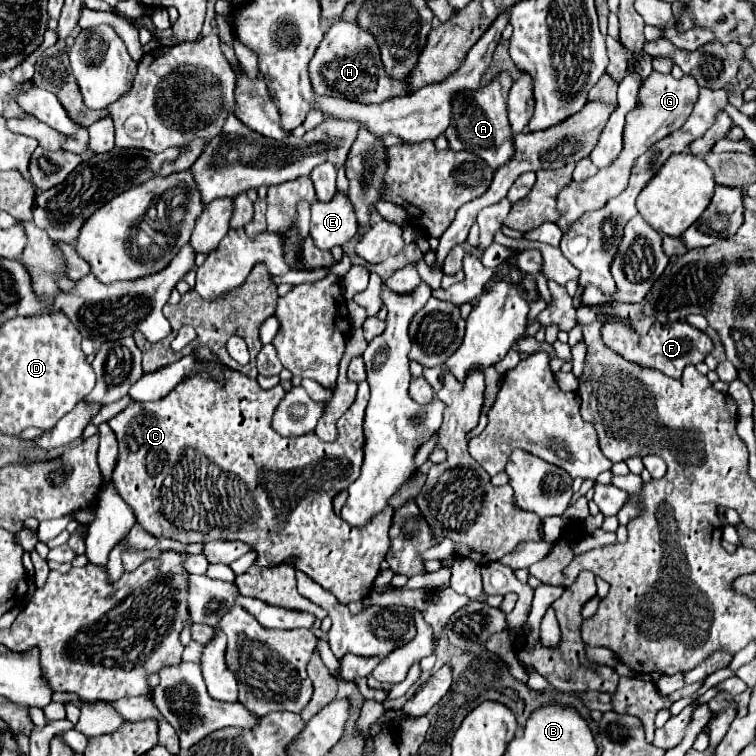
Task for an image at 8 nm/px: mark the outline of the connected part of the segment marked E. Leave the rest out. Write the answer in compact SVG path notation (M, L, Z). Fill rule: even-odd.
M336 192L332 202L314 202L310 236L320 250L346 244L358 232L358 220L354 206L344 192Z

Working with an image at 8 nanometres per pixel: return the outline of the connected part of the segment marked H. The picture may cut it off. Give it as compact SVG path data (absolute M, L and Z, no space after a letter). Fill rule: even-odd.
M336 20L328 32L324 34L322 44L318 46L316 54L312 56L308 64L310 80L316 90L316 94L324 96L338 96L348 98L356 102L384 102L394 96L408 94L408 86L402 82L386 76L384 66L380 62L380 50L376 40L370 32L364 32L358 28L356 22Z

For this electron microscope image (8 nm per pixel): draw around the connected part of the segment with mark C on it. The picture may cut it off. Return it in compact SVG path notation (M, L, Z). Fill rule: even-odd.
M228 372L228 380L226 384L218 384L214 380L210 380L208 376L192 376L186 378L184 382L180 382L168 396L164 396L158 402L134 402L132 406L128 406L126 410L122 410L120 414L116 414L108 424L114 430L116 438L118 438L118 462L116 468L112 472L112 484L118 490L118 494L124 498L124 502L132 508L136 522L154 538L172 538L172 540L242 540L252 544L252 548L258 552L258 564L260 566L270 566L270 564L280 564L280 562L292 562L296 564L298 570L306 572L314 582L318 582L324 590L332 592L342 604L350 604L356 600L364 600L372 586L376 576L380 574L380 564L386 558L386 552L390 548L390 538L388 538L388 530L392 524L394 509L389 506L376 516L376 520L372 520L368 526L364 528L352 528L348 526L348 522L344 522L342 518L338 518L332 510L332 498L342 492L348 490L348 486L360 476L360 466L364 460L364 410L368 406L368 382L360 382L358 384L358 394L354 404L350 406L350 410L344 412L344 416L338 420L340 428L338 428L338 438L334 442L322 442L316 434L304 434L300 438L282 438L280 434L276 434L276 430L272 430L272 414L276 410L276 406L280 404L280 398L284 398L284 388L278 384L270 390L262 390L260 384L256 382L256 378L250 378L246 374L240 372Z

